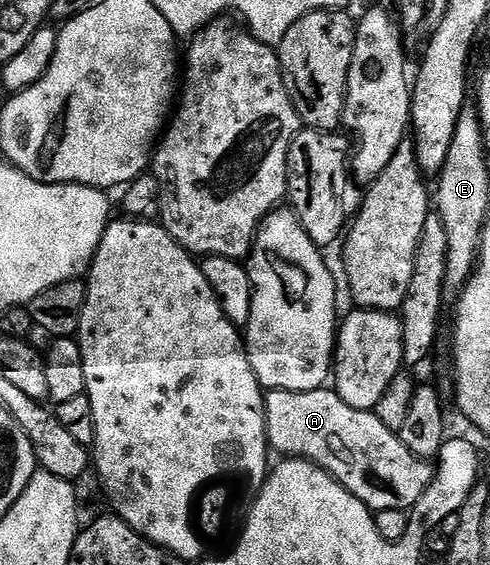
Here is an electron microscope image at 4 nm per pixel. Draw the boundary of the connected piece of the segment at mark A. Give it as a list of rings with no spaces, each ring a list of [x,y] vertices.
[[[321,388],[318,390],[268,390],[264,396],[264,411],[266,412],[266,428],[268,429],[268,444],[273,451],[276,450],[280,456],[295,456],[300,460],[307,460],[316,463],[324,470],[328,471],[336,481],[340,482],[346,487],[346,489],[354,496],[358,496],[358,500],[362,500],[368,505],[369,510],[373,512],[386,510],[386,509],[398,509],[405,512],[411,511],[415,506],[416,501],[424,495],[426,488],[434,480],[434,466],[431,461],[418,457],[417,454],[412,454],[410,448],[406,448],[406,444],[400,439],[399,433],[395,430],[391,430],[382,424],[382,420],[375,412],[371,410],[359,410],[354,408],[350,404],[346,404],[346,400],[342,400],[340,395],[336,393],[332,388]]]

